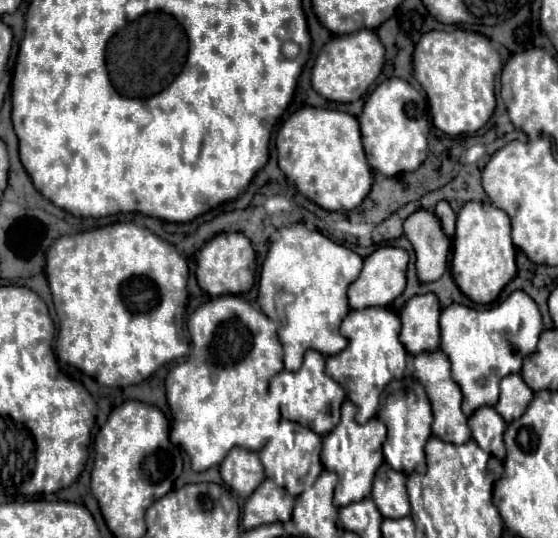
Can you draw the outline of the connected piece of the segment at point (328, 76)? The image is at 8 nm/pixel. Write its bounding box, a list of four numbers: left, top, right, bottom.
[311,29,385,103]

